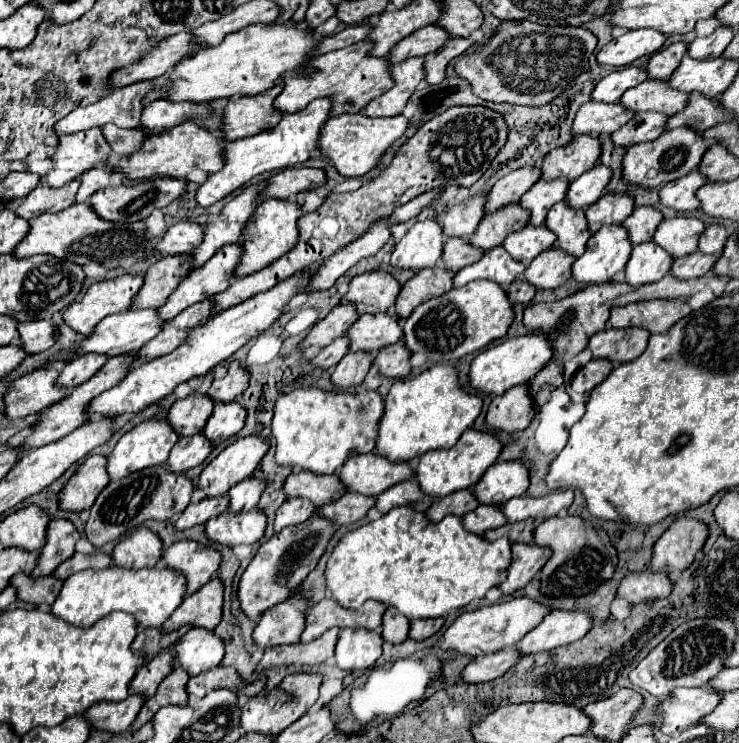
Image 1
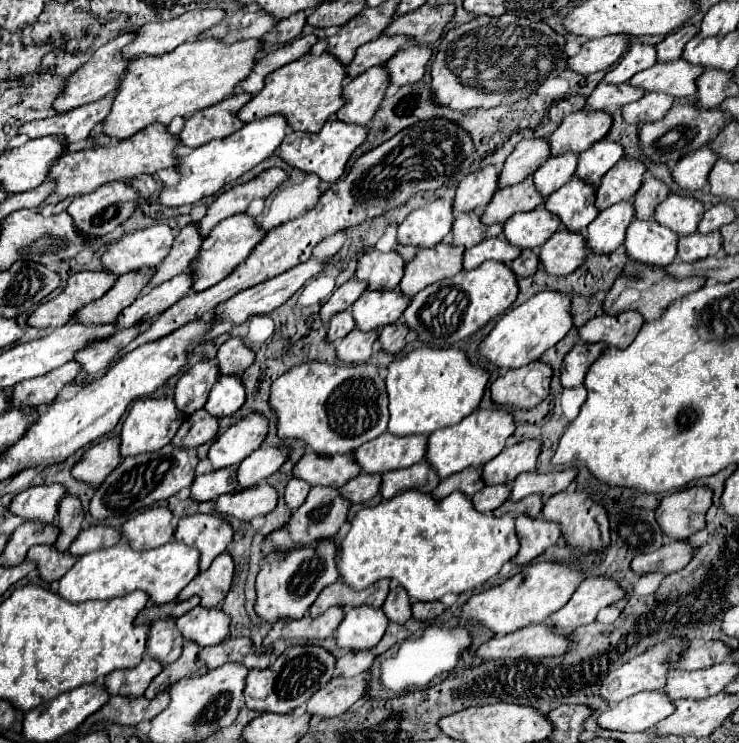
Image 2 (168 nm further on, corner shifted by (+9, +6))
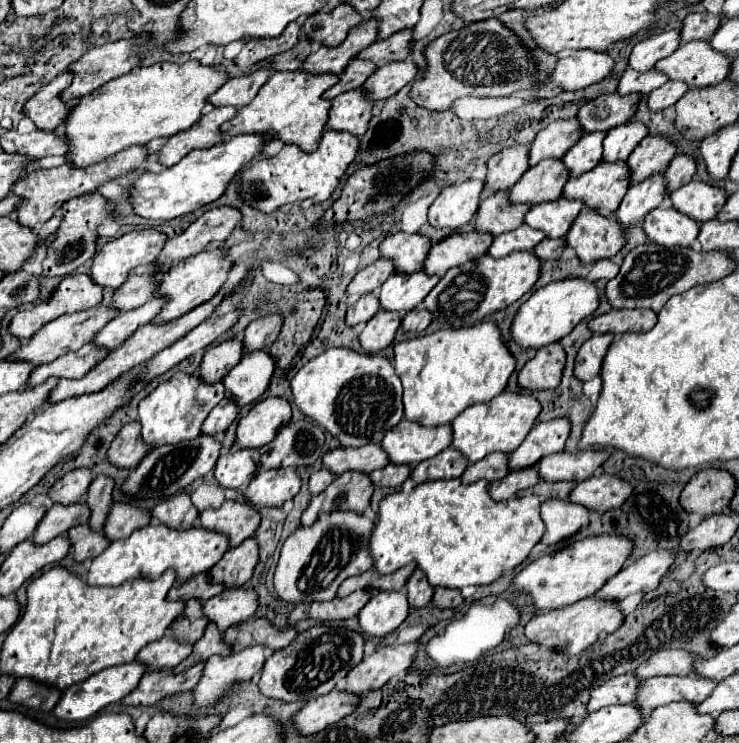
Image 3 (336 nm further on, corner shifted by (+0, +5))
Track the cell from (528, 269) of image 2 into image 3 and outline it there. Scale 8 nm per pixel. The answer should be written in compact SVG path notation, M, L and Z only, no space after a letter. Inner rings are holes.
M542 239L542 243L534 247L534 255L544 263L548 259L558 259L564 247L566 247L564 239Z

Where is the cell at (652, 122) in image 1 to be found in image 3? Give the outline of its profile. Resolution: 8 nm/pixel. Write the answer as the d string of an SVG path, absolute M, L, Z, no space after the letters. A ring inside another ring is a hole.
M668 81L664 87L658 87L648 95L648 109L650 111L662 111L662 109L674 105L686 91L688 91L686 83Z

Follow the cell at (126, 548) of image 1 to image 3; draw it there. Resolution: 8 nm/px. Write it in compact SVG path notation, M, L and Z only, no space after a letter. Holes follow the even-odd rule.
M184 493L158 503L150 511L150 515L152 515L152 523L162 523L174 529L188 529L198 519L198 511L194 509L190 497Z

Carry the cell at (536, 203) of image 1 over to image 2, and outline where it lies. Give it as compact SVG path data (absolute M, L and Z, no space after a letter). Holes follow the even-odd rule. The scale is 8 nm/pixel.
M559 154L559 156L551 156L539 170L535 170L533 180L537 190L543 196L553 194L555 190L559 190L563 184L567 184L575 170L577 170L577 154Z

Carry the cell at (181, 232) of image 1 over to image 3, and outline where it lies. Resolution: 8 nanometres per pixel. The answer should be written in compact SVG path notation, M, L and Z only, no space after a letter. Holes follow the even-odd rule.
M142 229L142 231L130 231L106 245L102 245L100 253L94 257L94 263L92 263L92 271L90 271L90 277L94 279L94 283L102 285L102 287L118 287L118 283L122 283L122 279L126 279L126 275L130 275L130 271L138 265L146 265L146 263L152 263L160 253L162 253L162 247L164 243L168 241L168 235L162 233L162 231L156 231L156 229Z

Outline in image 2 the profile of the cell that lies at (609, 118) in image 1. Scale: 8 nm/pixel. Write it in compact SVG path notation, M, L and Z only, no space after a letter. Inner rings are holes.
M629 82L625 84L599 84L593 94L587 100L589 110L605 110L613 112L617 106L625 106L633 100L639 100L645 94L643 88L631 86Z

